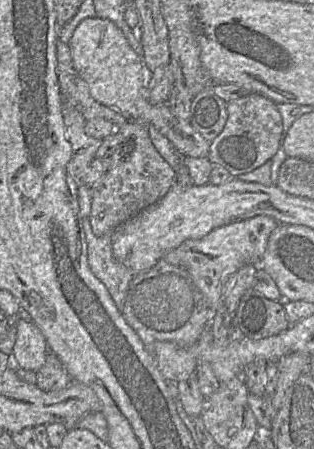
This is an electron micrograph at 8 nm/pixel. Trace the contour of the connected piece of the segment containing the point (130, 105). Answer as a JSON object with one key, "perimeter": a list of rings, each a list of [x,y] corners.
{"perimeter":[[[99,17],[83,19],[69,41],[72,55],[73,67],[78,75],[88,84],[91,96],[99,103],[114,108],[128,120],[143,122],[152,125],[163,136],[165,136],[173,147],[182,155],[195,158],[208,158],[210,142],[195,131],[190,123],[181,123],[172,113],[167,103],[152,105],[147,99],[148,82],[151,73],[140,58],[129,45],[122,31],[115,23],[108,19]]]}

